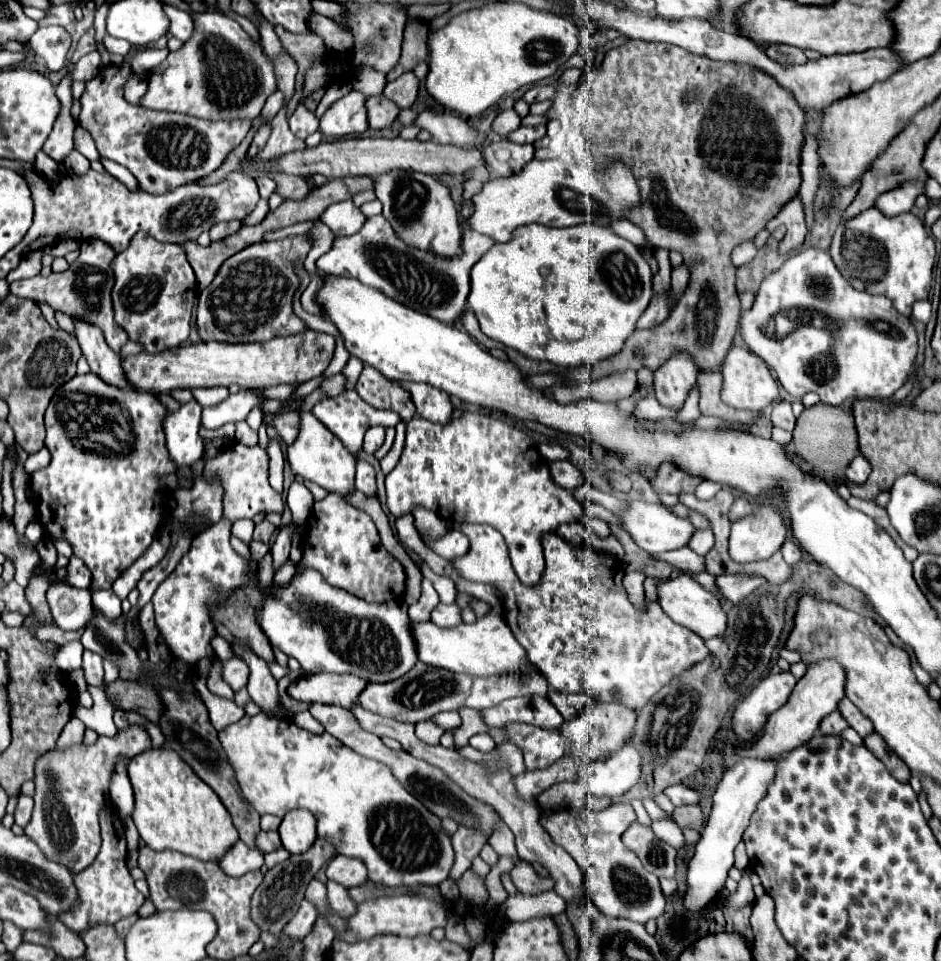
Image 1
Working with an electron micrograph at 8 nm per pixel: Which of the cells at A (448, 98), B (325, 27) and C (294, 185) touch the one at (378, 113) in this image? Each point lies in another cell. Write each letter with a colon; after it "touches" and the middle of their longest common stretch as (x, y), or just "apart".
A: apart
B: apart
C: apart

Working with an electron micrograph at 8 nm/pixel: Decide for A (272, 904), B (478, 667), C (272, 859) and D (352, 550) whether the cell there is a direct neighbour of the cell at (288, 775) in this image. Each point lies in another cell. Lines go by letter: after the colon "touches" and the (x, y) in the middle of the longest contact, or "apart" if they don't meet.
A: touches (328, 842)
B: apart
C: apart
D: apart

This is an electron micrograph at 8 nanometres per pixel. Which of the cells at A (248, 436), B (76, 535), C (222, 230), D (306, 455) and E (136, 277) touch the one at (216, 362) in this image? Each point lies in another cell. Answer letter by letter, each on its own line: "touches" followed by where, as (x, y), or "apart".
A: apart
B: touches (146, 391)
C: apart
D: apart
E: touches (163, 350)

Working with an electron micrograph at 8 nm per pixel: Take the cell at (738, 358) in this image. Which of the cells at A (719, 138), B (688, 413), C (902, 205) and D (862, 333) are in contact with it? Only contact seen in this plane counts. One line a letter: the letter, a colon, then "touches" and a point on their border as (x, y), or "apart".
A: touches (725, 354)
B: apart
C: apart
D: touches (768, 367)

